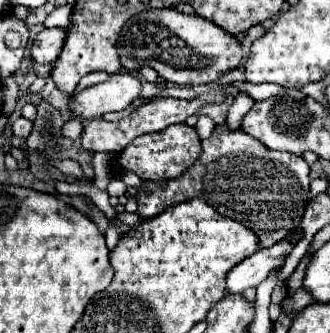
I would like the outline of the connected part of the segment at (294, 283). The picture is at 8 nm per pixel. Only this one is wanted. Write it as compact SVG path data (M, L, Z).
M305 255L305 257L301 259L299 267L295 269L295 273L289 277L289 281L287 281L289 295L293 295L297 289L301 289L301 285L303 285L303 275L305 275L305 269L307 269L307 263L309 263L309 259L311 259L311 255Z

